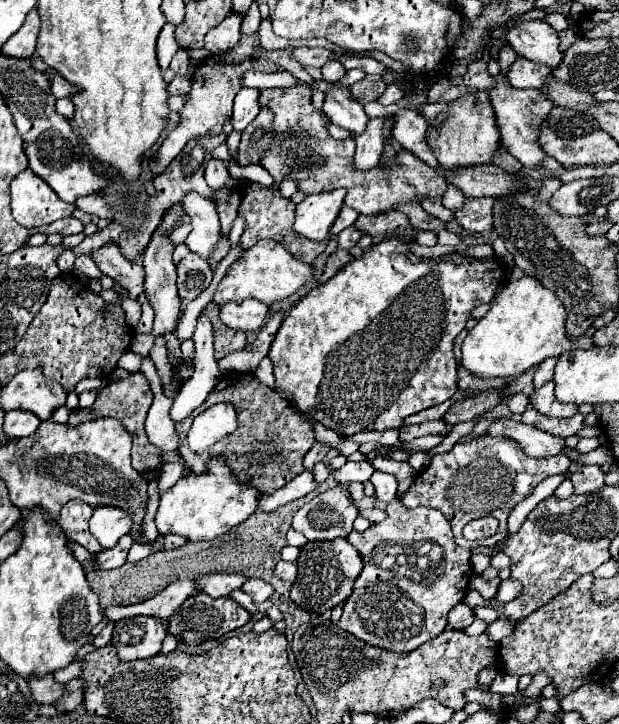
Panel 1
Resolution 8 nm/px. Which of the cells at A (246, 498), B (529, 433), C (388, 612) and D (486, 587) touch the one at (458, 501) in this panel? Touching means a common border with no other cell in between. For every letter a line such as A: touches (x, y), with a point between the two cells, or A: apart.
A: apart
B: touches (521, 448)
C: touches (442, 514)
D: apart

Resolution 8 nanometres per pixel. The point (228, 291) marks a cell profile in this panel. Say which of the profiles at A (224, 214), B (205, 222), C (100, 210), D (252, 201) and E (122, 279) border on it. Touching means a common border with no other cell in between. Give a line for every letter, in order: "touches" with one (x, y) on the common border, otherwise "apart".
A: apart
B: apart
C: apart
D: touches (280, 244)
E: apart

